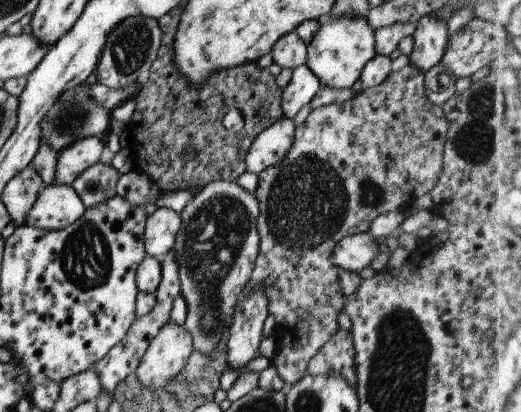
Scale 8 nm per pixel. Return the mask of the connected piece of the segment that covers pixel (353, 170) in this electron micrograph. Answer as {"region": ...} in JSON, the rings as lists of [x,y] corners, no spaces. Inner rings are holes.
{"region":[[[409,64],[403,69],[389,74],[389,77],[373,89],[365,90],[357,93],[355,97],[349,101],[344,101],[342,104],[329,104],[325,107],[315,109],[309,114],[303,126],[296,128],[294,135],[293,146],[289,150],[287,156],[283,158],[276,166],[267,168],[259,174],[259,185],[256,190],[255,197],[258,198],[260,207],[260,216],[258,219],[258,232],[261,240],[259,255],[252,271],[250,282],[246,285],[244,293],[256,289],[257,287],[267,288],[267,292],[271,292],[269,288],[275,284],[275,280],[287,280],[287,294],[279,296],[277,302],[270,302],[268,307],[269,314],[273,314],[276,319],[277,333],[280,339],[279,351],[271,360],[272,366],[276,369],[277,375],[283,380],[284,392],[289,391],[293,384],[296,384],[301,378],[308,374],[308,364],[312,357],[321,349],[321,346],[329,340],[329,338],[340,328],[337,321],[339,312],[344,312],[344,307],[348,297],[351,297],[362,284],[362,279],[355,272],[348,272],[339,267],[335,267],[333,263],[334,247],[347,236],[369,231],[371,224],[381,214],[386,214],[392,211],[397,211],[399,206],[409,204],[409,200],[415,202],[416,199],[431,192],[438,184],[439,176],[442,172],[444,147],[449,131],[449,122],[445,117],[441,105],[432,104],[426,96],[425,72],[417,69],[414,65]],[[287,326],[293,326],[293,334],[301,338],[303,346],[297,348],[289,348],[293,352],[287,352],[287,340],[284,334],[287,333]]]}

